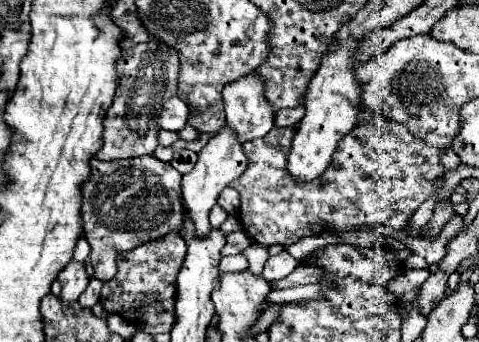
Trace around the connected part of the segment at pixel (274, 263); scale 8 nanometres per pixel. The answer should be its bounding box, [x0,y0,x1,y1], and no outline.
[264,251,300,281]

